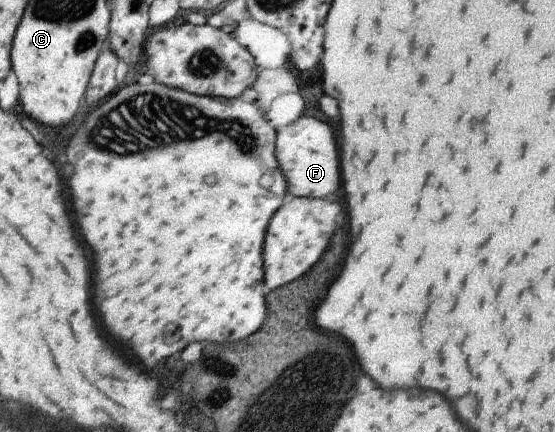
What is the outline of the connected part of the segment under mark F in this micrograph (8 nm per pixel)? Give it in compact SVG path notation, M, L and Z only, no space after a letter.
M303 116L275 130L275 156L286 178L288 196L323 199L341 186L339 154L333 130L327 122Z

